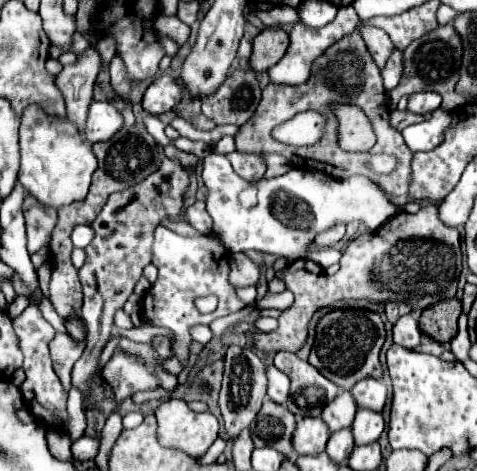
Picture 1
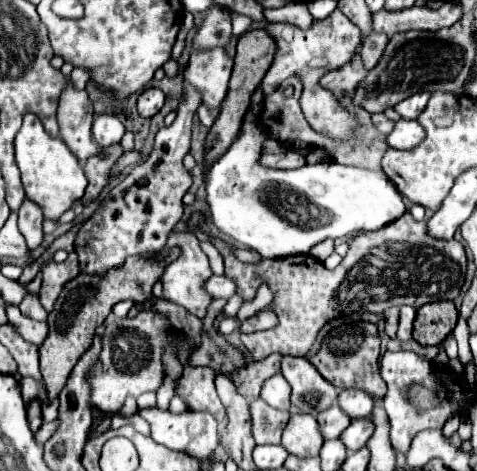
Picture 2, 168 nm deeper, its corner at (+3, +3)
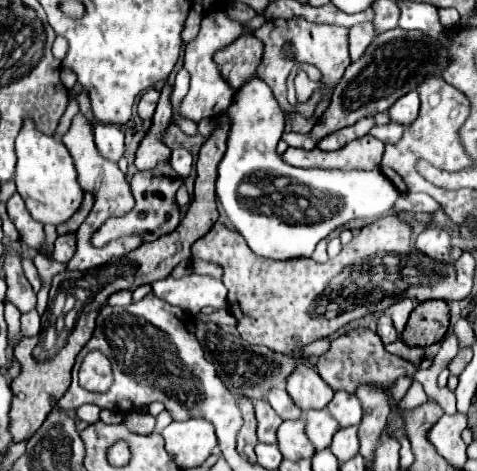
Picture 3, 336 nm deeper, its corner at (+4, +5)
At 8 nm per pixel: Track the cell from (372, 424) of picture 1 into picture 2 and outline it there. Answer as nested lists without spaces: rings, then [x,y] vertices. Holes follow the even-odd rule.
[[[358,418],[358,420],[350,422],[346,432],[342,432],[340,440],[346,444],[346,448],[350,452],[354,452],[354,450],[360,450],[362,446],[366,446],[366,442],[372,436],[372,432],[374,432],[372,418]]]

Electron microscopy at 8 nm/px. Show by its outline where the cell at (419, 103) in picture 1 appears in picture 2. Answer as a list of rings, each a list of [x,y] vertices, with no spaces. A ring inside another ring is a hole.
[[[418,92],[418,94],[402,100],[398,106],[394,106],[394,110],[406,120],[416,120],[422,114],[422,110],[426,108],[428,100],[430,100],[430,92]]]

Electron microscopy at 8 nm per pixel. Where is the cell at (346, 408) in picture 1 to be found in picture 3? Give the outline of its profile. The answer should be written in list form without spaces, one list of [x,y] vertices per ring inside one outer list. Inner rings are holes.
[[[311,410],[305,414],[305,434],[315,446],[315,450],[325,450],[331,446],[333,434],[339,430],[339,424],[327,410]]]

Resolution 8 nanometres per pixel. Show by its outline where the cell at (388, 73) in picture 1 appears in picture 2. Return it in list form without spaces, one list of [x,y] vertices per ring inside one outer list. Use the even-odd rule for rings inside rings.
[[[372,32],[370,36],[366,36],[366,40],[362,42],[362,60],[364,60],[364,66],[368,70],[376,68],[378,60],[382,58],[382,52],[386,50],[386,44],[388,44],[388,36],[386,34]]]

